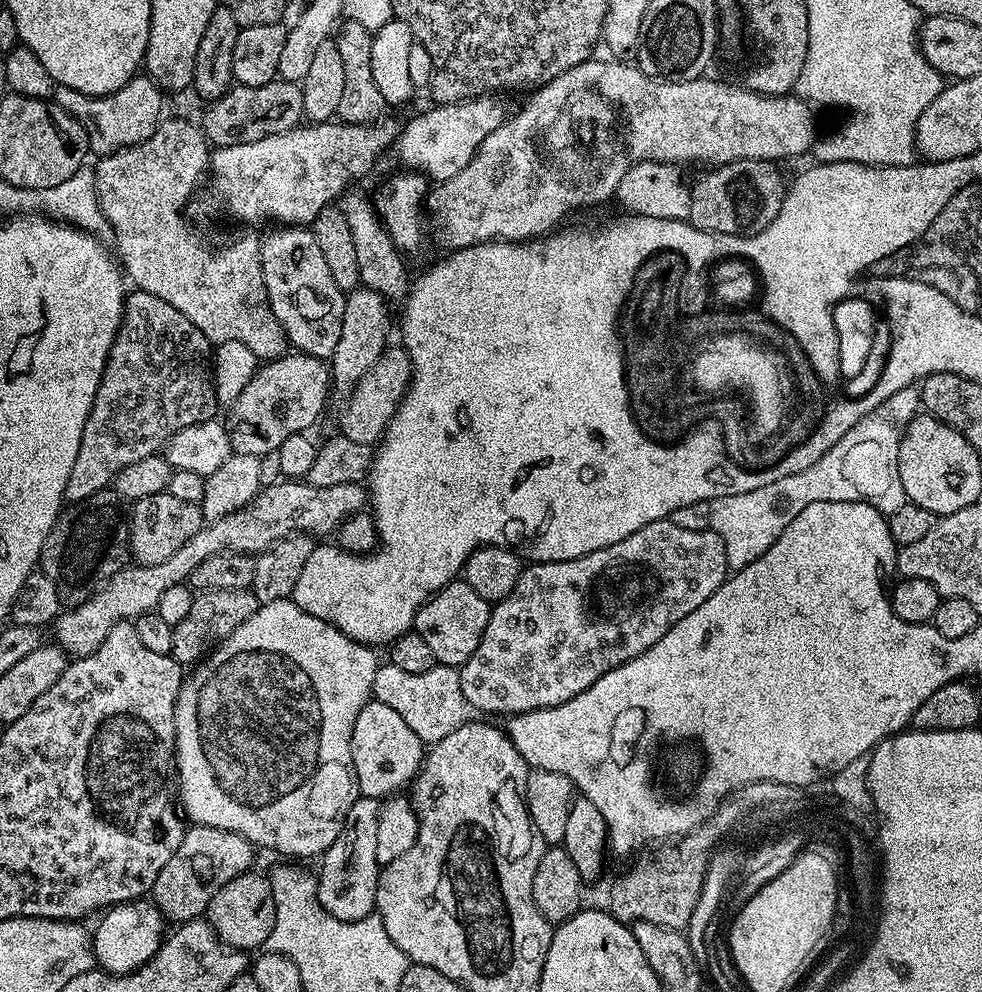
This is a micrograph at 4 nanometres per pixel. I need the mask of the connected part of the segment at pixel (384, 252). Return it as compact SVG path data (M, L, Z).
M344 194L339 197L339 215L344 217L344 224L350 226L350 238L354 240L354 254L356 265L360 271L360 284L367 291L377 292L383 296L385 301L403 301L408 295L410 287L410 275L404 269L401 253L394 246L388 231L380 222L380 216L376 213L376 207L371 199L364 196L348 196Z

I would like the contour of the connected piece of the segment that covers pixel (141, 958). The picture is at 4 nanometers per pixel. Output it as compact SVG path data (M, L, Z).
M151 899L130 900L126 904L117 904L99 917L100 925L91 933L92 950L96 953L96 964L103 971L114 976L127 976L129 972L150 962L156 954L157 947L164 943L165 933L156 932L158 908Z

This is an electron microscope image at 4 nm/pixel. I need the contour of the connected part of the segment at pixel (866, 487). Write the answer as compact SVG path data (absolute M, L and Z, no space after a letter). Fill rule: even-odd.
M919 387L903 388L898 390L884 403L882 408L876 409L871 416L865 420L860 420L822 458L818 458L812 466L806 466L806 470L790 474L786 478L778 478L778 482L770 482L766 486L758 486L758 490L746 490L746 494L726 494L722 498L711 501L708 513L710 514L710 528L722 538L722 546L726 546L726 562L729 569L739 570L745 568L754 558L762 558L770 546L810 506L810 502L858 502L865 500L868 504L873 504L882 513L898 510L906 502L904 491L902 490L902 477L898 475L898 450L902 439L901 426L907 425L908 421L914 419L921 411Z

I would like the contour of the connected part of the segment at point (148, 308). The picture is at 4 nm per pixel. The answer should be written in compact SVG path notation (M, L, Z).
M129 291L124 301L120 330L116 333L116 341L112 344L92 409L82 430L78 458L74 458L74 470L70 470L70 478L66 482L65 501L79 502L105 491L111 485L108 483L116 475L127 473L134 462L157 455L176 432L215 417L218 401L214 368L210 363L213 356L214 345L202 330L198 330L198 326L194 326L194 322L190 322L190 318L186 318L186 314L182 314L182 310L174 310L174 306L158 298L158 294Z

